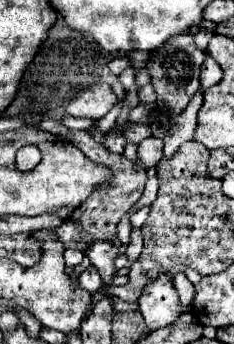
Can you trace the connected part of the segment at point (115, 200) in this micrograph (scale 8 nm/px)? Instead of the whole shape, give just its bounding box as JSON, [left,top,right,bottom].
[56,130,146,252]

